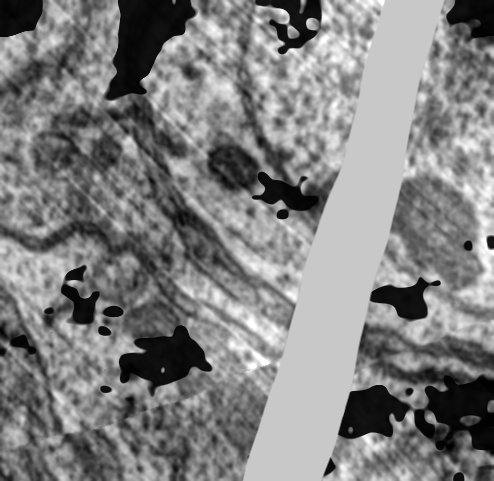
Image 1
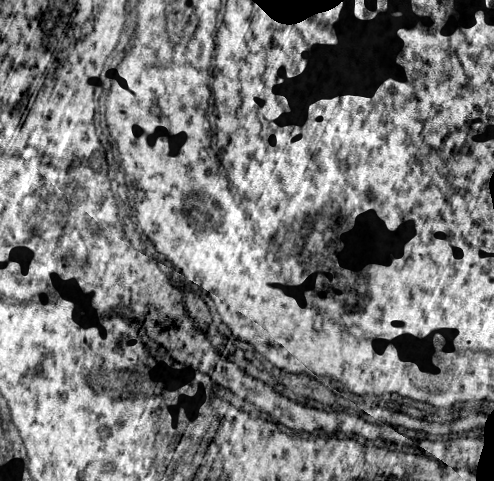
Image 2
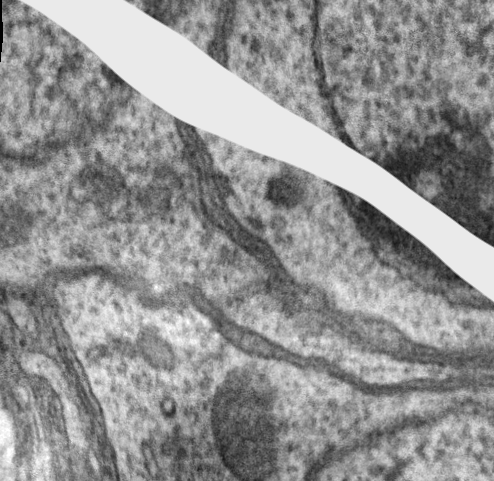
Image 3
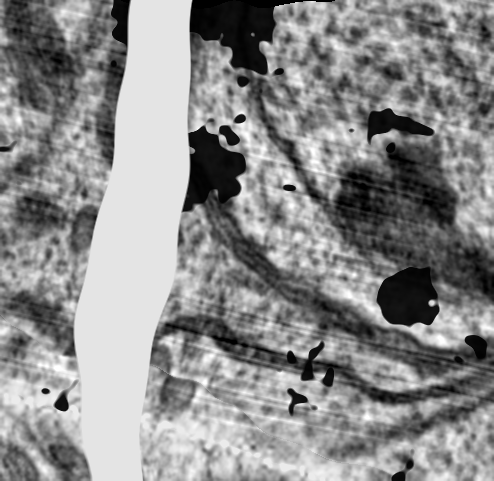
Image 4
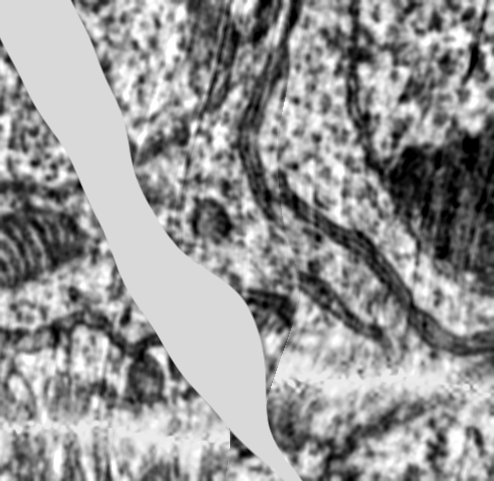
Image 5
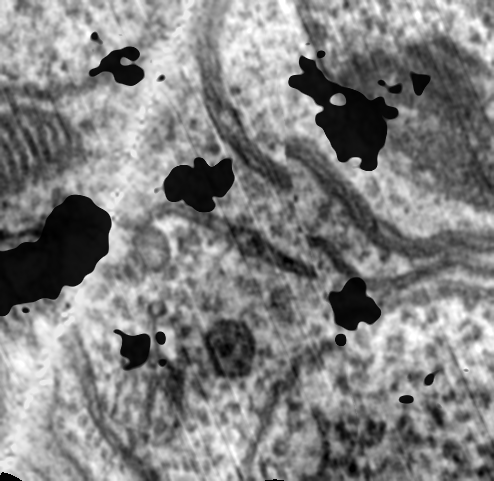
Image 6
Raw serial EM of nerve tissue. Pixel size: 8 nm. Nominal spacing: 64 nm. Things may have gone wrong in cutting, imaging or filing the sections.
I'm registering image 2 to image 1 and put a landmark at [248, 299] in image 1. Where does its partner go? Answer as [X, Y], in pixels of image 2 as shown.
[236, 363]

